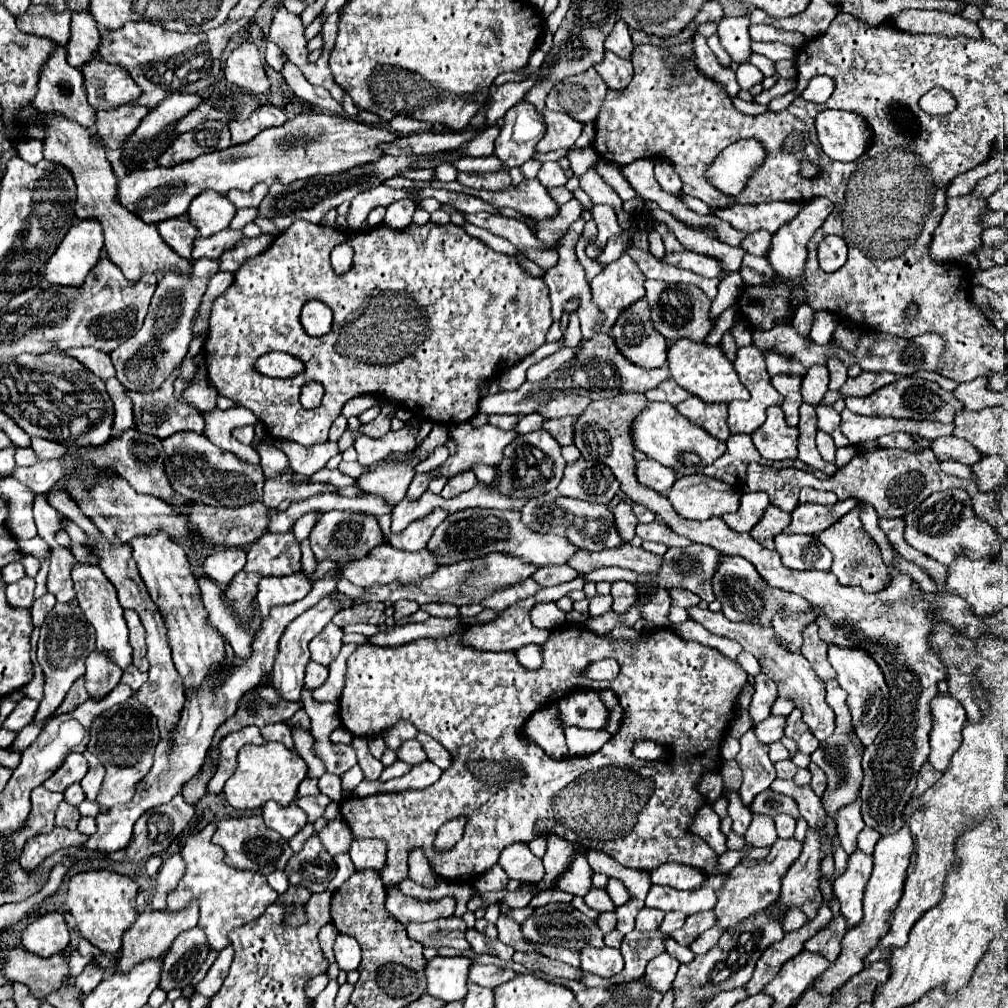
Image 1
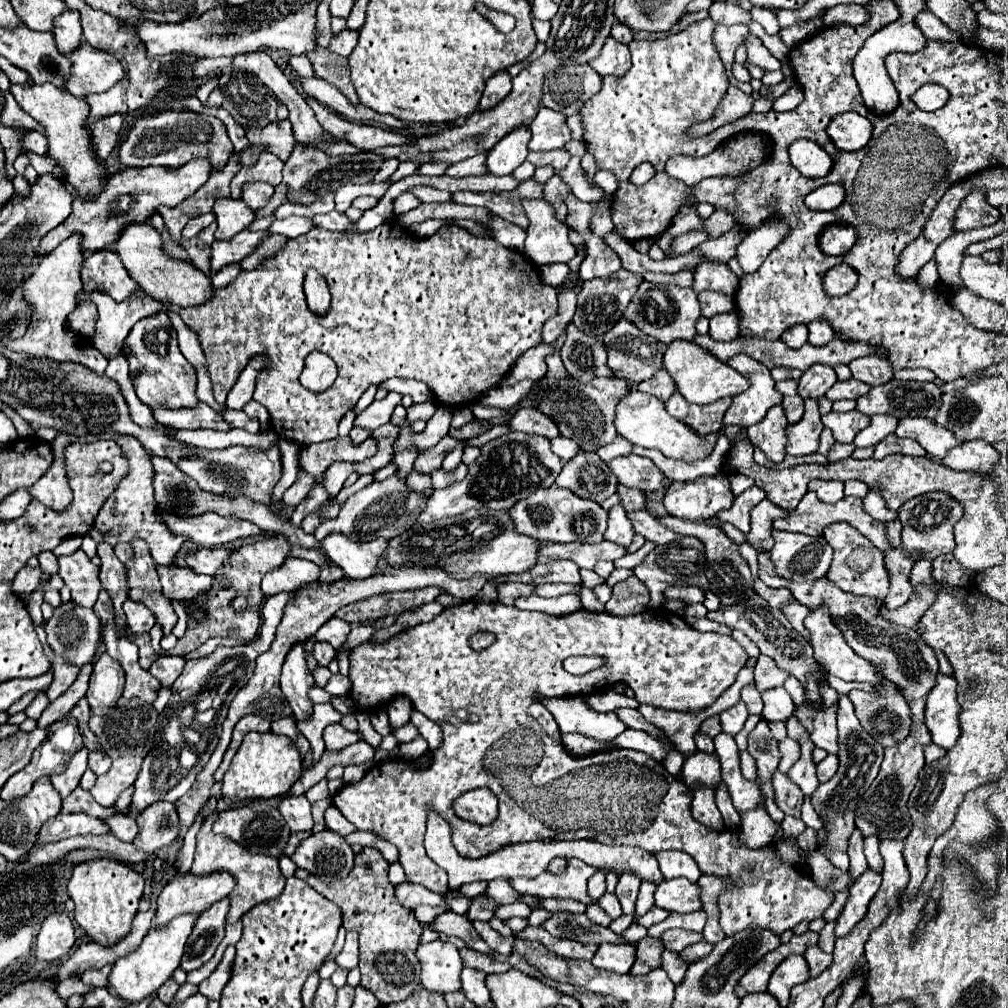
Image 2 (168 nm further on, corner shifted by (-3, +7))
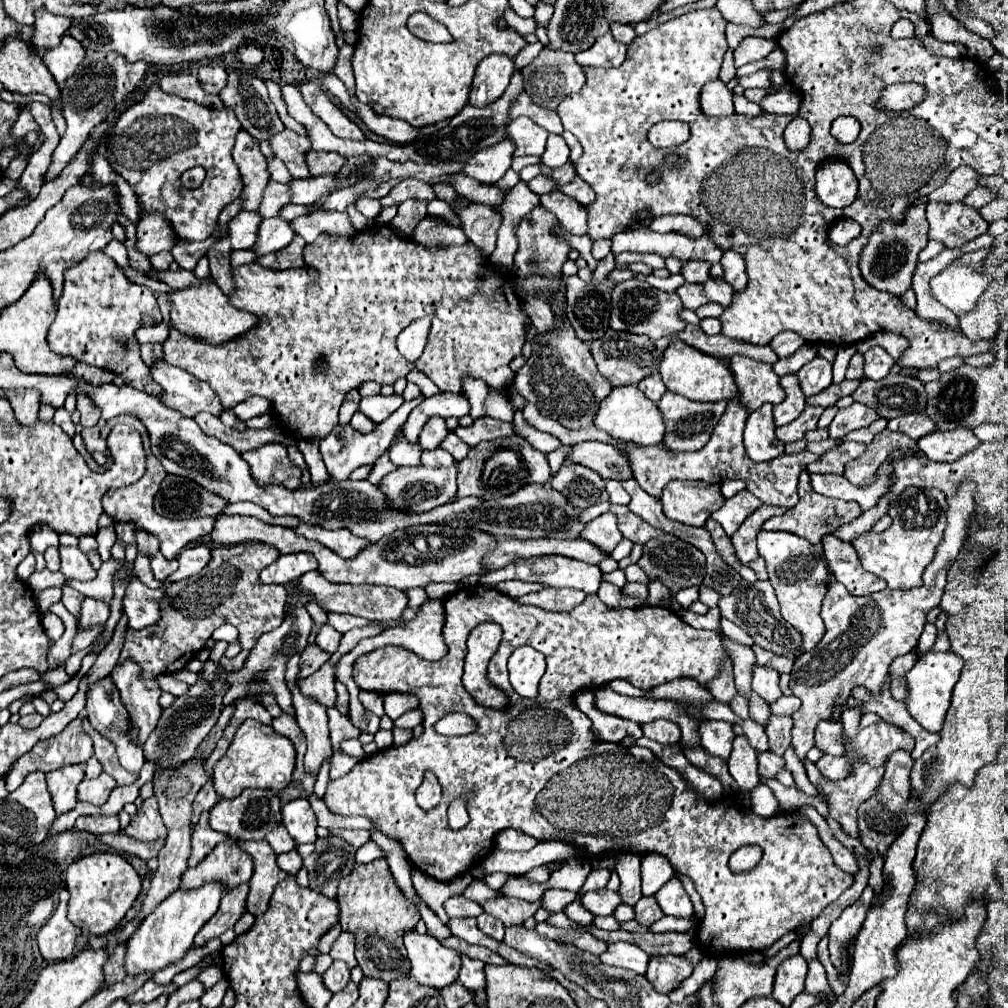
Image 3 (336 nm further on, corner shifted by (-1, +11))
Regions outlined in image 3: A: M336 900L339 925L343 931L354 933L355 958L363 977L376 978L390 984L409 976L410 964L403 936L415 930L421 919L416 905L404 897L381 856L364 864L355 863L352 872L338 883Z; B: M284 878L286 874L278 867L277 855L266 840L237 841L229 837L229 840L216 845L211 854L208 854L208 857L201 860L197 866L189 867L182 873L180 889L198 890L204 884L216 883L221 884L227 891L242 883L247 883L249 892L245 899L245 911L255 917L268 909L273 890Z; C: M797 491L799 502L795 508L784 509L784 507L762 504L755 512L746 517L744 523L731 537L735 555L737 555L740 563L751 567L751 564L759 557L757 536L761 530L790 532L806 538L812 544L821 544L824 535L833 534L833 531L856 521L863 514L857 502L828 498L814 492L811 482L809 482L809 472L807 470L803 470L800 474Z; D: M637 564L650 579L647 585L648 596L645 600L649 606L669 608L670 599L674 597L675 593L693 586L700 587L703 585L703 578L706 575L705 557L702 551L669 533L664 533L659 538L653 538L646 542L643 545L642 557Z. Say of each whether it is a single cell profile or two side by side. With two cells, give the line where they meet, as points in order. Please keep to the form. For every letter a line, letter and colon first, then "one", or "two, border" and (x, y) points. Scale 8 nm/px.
A: one
B: two, border (237, 841), (236, 844), (251, 859), (252, 863), (252, 872), (247, 883)
C: two, border (787, 510), (782, 514), (770, 517), (761, 526), (763, 529)
D: two, border (650, 580), (658, 580), (673, 594)

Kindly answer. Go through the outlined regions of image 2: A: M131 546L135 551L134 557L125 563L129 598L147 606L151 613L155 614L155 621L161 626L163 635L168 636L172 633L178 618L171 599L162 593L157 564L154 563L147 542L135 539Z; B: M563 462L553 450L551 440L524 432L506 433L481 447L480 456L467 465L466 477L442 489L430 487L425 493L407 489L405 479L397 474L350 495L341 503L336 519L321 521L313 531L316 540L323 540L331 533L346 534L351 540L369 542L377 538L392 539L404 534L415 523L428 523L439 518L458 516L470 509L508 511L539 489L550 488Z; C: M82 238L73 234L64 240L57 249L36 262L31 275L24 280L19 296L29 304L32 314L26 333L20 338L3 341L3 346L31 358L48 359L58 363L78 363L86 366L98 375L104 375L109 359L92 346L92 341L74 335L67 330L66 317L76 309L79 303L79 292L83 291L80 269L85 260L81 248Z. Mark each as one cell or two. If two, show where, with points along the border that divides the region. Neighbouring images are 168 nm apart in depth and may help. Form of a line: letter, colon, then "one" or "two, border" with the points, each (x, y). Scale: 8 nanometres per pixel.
A: one
B: two, border (435, 489), (418, 513), (414, 520), (415, 522)
C: one

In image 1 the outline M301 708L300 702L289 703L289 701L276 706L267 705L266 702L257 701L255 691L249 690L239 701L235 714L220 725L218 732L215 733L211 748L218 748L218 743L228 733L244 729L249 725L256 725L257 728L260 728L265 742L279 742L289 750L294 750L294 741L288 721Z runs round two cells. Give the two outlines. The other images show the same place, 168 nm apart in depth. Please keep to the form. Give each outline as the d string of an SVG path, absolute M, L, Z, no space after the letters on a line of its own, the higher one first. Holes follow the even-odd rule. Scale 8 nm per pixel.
M249 690L239 701L238 709L234 715L220 725L218 732L215 733L211 748L218 748L218 743L224 739L228 733L244 729L249 725L256 725L262 728L264 725L286 722L293 718L295 712L302 708L300 702L279 703L276 706L267 705L266 702L257 701L254 690Z
M279 722L264 725L260 728L260 733L265 742L279 742L289 750L294 750L294 741L288 723Z

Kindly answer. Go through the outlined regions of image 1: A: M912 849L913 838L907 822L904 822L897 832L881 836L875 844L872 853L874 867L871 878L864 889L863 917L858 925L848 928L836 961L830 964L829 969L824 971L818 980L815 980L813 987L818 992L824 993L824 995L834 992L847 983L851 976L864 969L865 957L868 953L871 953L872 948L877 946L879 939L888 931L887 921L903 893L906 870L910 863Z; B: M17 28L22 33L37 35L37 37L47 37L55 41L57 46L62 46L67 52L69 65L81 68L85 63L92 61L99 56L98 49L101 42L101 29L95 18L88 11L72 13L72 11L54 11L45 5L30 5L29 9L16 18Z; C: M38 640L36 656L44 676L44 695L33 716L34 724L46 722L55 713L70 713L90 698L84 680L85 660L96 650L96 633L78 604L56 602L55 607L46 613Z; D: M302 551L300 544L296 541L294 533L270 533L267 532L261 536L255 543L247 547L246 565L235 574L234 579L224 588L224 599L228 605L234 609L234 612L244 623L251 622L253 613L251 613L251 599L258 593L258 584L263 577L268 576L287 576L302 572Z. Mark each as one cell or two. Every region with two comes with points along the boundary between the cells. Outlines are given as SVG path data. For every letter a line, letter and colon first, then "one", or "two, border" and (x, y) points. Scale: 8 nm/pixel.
A: one
B: two, border (72, 13), (69, 23), (70, 35), (64, 47)
C: two, border (83, 676), (81, 675), (68, 689), (55, 712)
D: one

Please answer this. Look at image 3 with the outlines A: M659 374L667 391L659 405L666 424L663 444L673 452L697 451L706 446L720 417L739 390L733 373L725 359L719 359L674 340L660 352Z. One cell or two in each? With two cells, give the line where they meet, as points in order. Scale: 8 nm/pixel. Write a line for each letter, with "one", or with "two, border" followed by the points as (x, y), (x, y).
A: two, border (667, 391), (679, 393), (696, 401), (729, 399)

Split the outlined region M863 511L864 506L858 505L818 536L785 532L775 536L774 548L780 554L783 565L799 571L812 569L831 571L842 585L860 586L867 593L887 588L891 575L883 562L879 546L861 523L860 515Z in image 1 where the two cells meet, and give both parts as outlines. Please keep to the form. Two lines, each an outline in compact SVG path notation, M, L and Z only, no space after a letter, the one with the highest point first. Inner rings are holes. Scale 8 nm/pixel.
M858 505L834 523L831 527L818 534L819 542L825 545L832 554L830 571L835 574L839 583L845 586L860 586L867 593L875 593L887 588L891 575L883 562L881 551L876 541L869 536L861 523L860 515L864 511L863 505Z
M781 533L775 536L774 548L785 567L806 571L830 571L832 554L818 536Z

